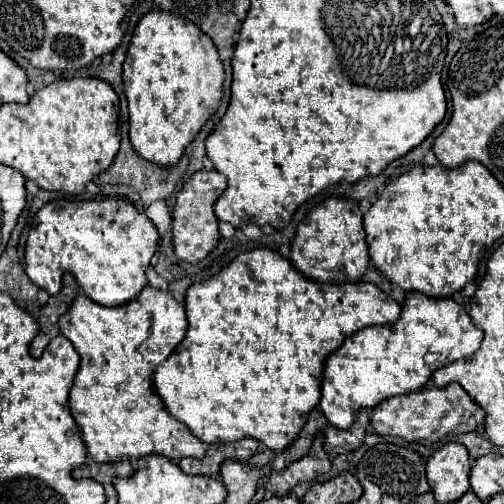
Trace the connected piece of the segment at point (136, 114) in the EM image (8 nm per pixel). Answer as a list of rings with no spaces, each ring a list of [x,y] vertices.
[[[147,13],[129,41],[123,83],[129,101],[129,139],[133,149],[155,165],[173,167],[185,147],[217,113],[225,69],[217,47],[197,25],[171,13]]]

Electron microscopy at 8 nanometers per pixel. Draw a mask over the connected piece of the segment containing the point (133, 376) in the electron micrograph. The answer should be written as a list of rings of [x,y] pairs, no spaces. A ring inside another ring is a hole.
[[[147,285],[137,299],[121,307],[103,307],[85,297],[85,293],[79,293],[69,313],[59,319],[59,327],[81,355],[81,365],[69,393],[69,407],[71,415],[83,431],[83,439],[91,459],[95,459],[97,463],[117,463],[123,459],[131,461],[155,453],[171,461],[179,461],[183,457],[201,459],[205,455],[207,445],[191,435],[191,431],[181,421],[169,415],[165,403],[153,387],[153,373],[157,365],[171,355],[171,351],[187,333],[185,307],[177,303],[169,291],[159,291]]]

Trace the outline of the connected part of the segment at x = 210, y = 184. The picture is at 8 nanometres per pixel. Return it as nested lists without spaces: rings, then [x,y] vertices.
[[[197,171],[177,193],[177,203],[173,207],[173,245],[175,255],[189,263],[203,261],[219,243],[219,219],[213,213],[213,205],[219,195],[227,189],[227,181],[219,171]]]

